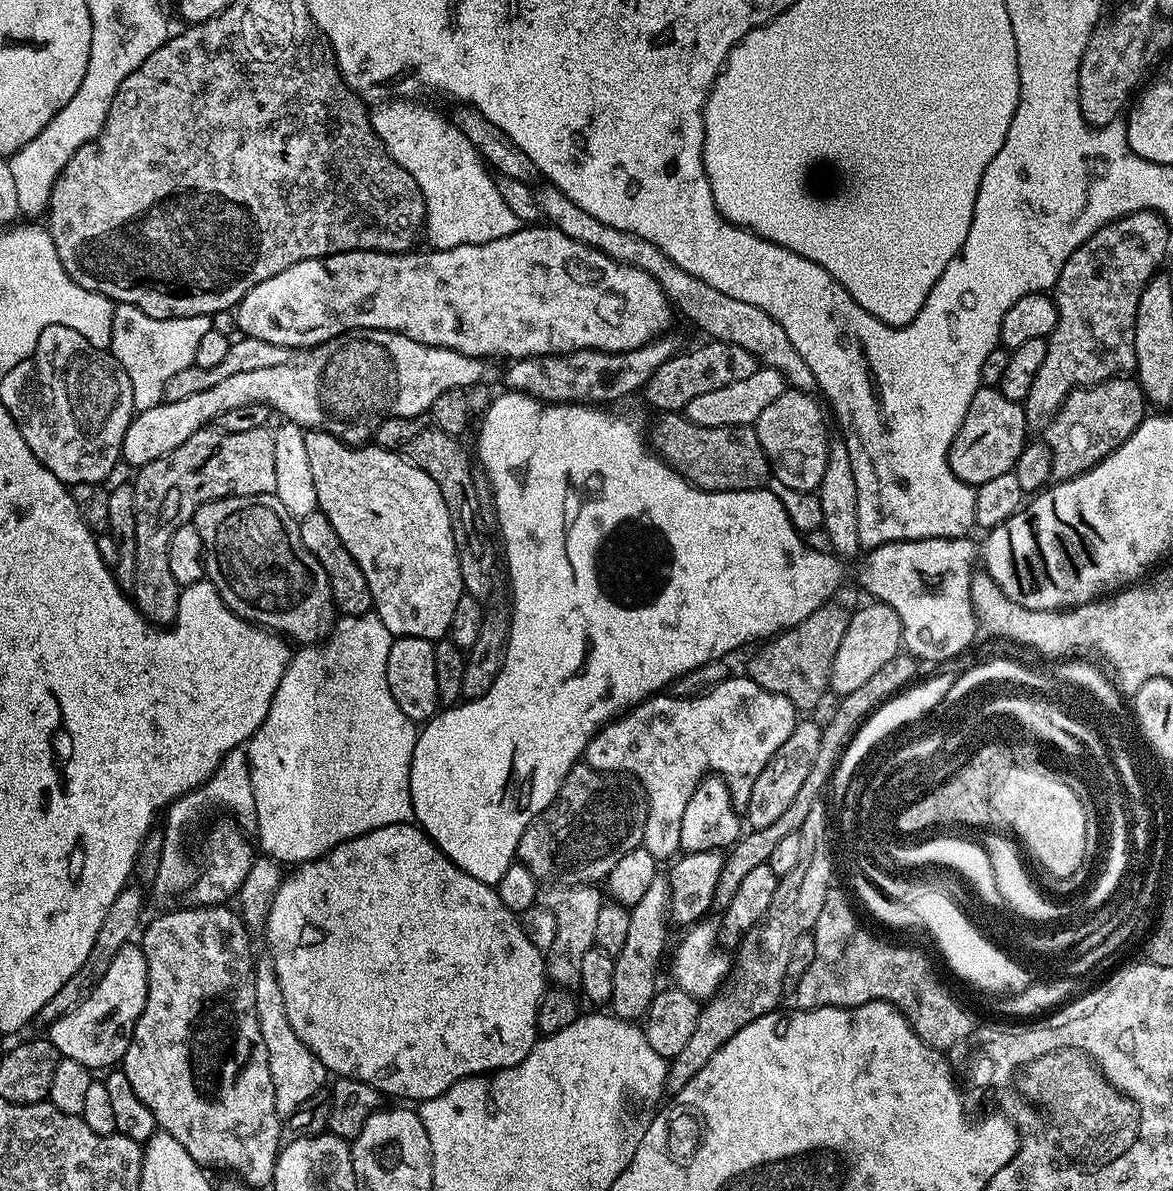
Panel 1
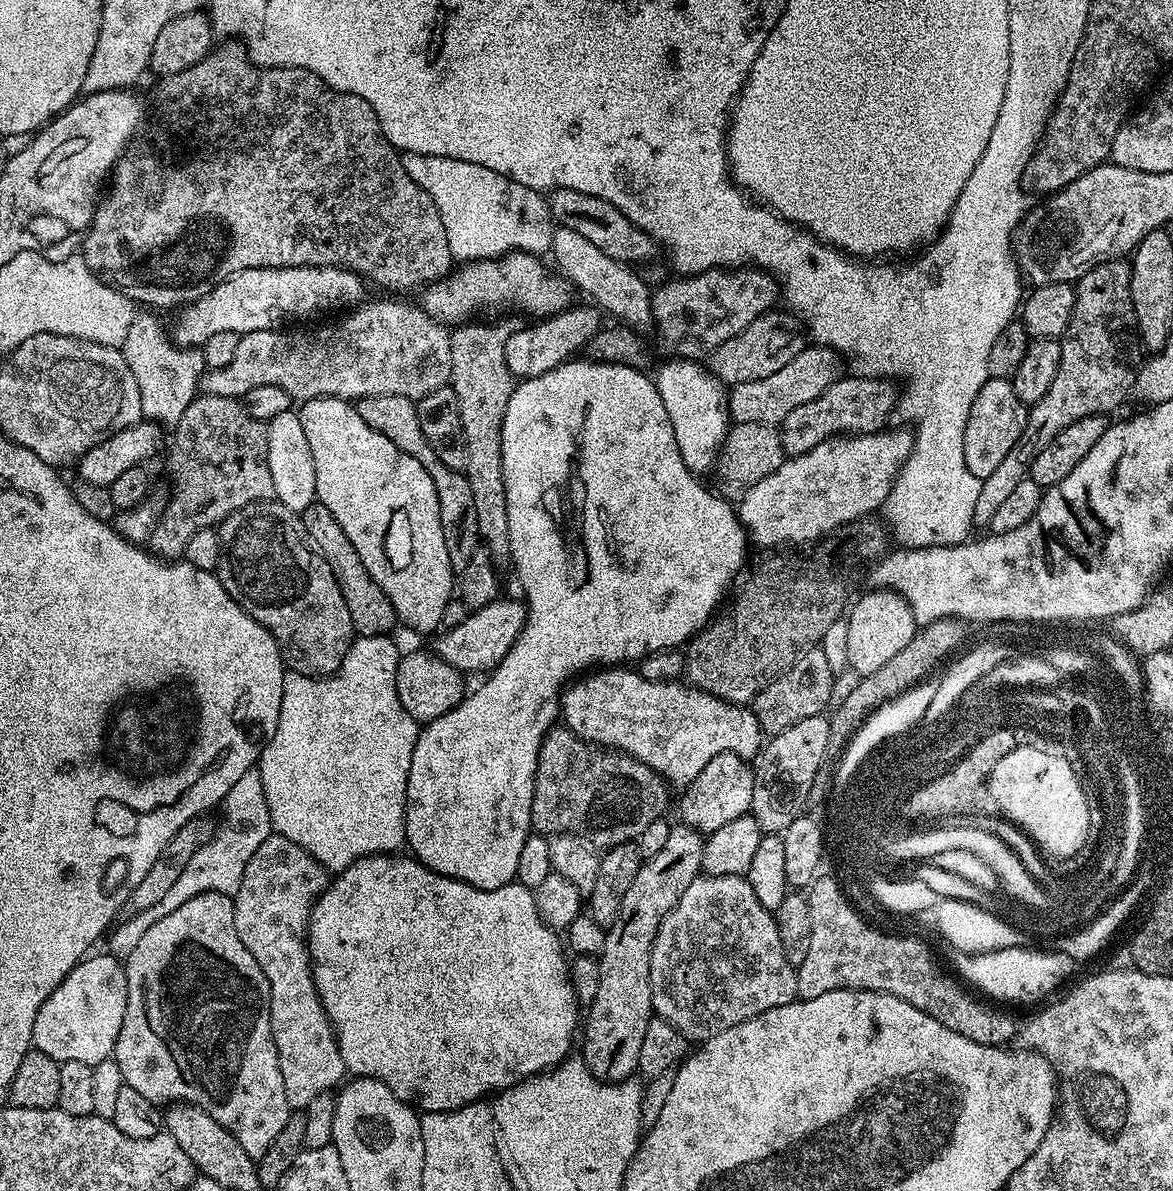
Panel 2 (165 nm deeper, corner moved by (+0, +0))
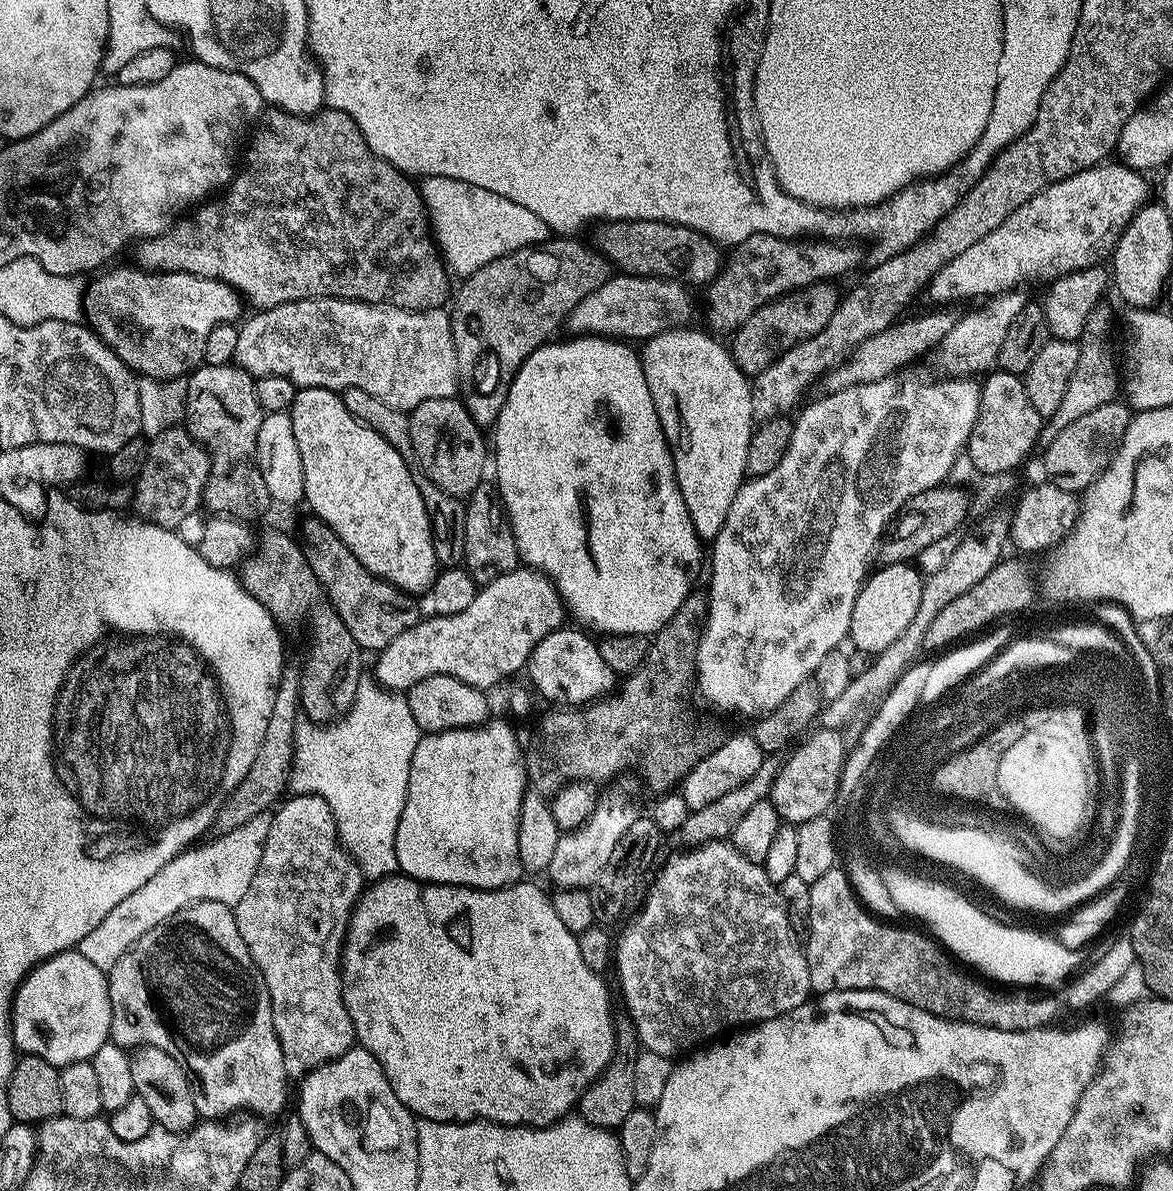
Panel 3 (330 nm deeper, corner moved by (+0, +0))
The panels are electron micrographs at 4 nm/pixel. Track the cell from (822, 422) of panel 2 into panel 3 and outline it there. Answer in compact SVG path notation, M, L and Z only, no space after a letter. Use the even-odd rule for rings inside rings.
M1013 290L999 292L996 296L987 297L983 302L972 306L977 308L970 309L965 316L961 315L954 330L950 330L950 334L946 334L934 349L935 355L940 355L940 368L944 371L941 373L952 378L968 378L975 375L974 372L984 374L995 369L1002 341L1009 327L1013 325L1014 318L1028 303L1030 296L1027 296L1024 290Z

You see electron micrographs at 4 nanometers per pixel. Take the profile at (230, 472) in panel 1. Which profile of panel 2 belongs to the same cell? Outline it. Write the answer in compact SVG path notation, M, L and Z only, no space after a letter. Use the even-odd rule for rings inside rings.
M197 395L182 414L181 420L171 429L172 445L168 448L168 476L172 479L172 497L164 512L159 513L147 547L153 556L176 562L186 550L193 534L203 528L216 528L234 510L257 504L274 497L274 478L270 478L268 465L268 425L246 414L243 403L237 398Z

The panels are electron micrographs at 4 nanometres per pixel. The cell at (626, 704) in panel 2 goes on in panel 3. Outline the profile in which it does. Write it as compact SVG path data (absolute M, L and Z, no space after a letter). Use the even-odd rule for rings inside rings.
M565 626L546 634L546 638L534 646L526 665L526 673L532 679L531 687L537 693L540 691L548 700L564 700L560 702L568 706L591 704L609 695L618 684L618 675L606 666L599 654L597 641L591 640L587 631L576 628Z

